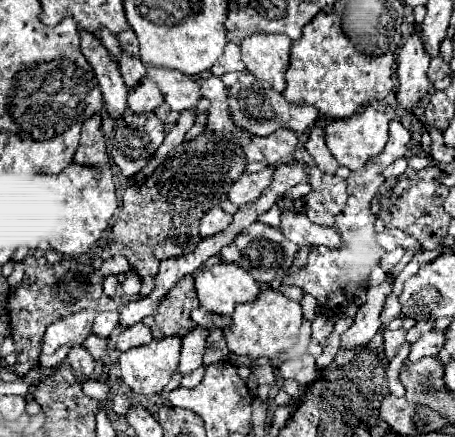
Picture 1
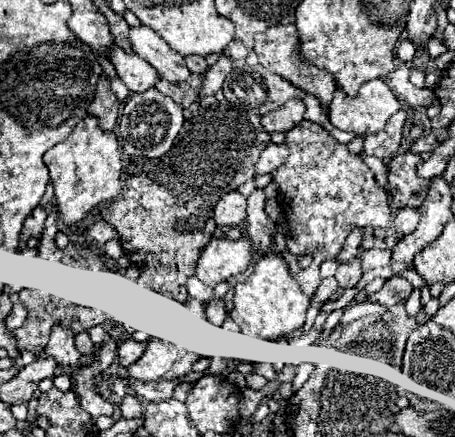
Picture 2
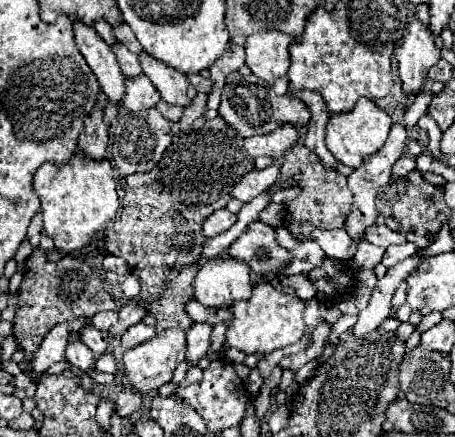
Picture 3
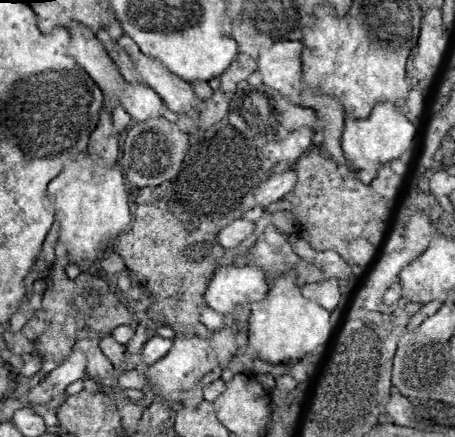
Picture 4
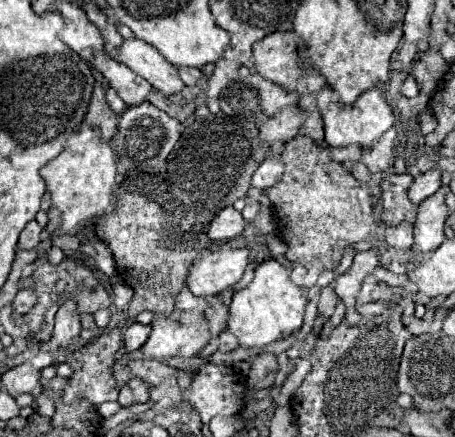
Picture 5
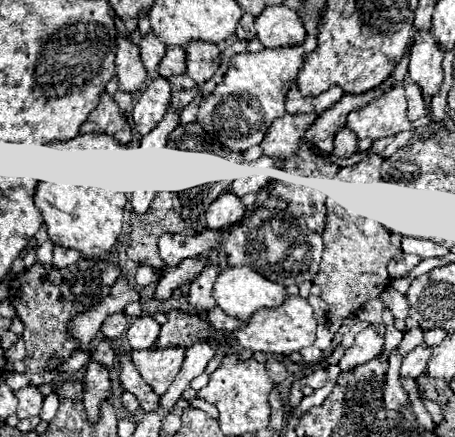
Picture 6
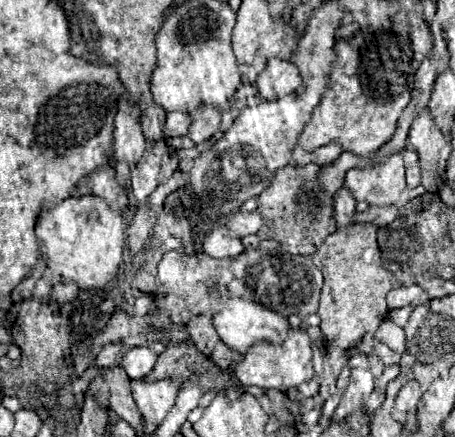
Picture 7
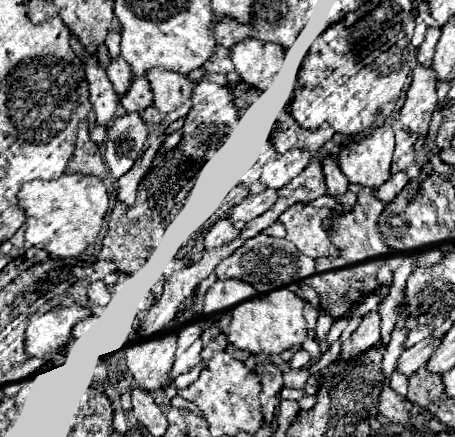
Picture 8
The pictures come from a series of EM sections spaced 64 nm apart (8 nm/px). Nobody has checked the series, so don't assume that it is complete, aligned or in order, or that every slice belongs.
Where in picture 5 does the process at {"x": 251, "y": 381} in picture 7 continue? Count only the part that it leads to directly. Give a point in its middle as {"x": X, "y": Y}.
{"x": 259, "y": 315}

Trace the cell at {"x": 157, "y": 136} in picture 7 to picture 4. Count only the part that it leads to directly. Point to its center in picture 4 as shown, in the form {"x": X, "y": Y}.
{"x": 124, "y": 62}

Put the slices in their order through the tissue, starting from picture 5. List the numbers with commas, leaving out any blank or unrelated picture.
5, 2, 4, 3, 1, 8, 6, 7

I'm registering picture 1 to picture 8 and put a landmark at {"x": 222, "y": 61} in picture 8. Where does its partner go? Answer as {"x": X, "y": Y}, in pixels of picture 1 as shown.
{"x": 230, "y": 59}

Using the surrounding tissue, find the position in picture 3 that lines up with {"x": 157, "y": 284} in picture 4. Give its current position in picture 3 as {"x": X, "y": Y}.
{"x": 144, "y": 272}

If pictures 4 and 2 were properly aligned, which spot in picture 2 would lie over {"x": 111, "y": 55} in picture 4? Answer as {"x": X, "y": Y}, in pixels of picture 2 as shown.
{"x": 113, "y": 29}

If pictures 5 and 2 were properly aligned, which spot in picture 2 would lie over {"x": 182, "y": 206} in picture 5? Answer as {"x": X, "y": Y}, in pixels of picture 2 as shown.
{"x": 188, "y": 189}

